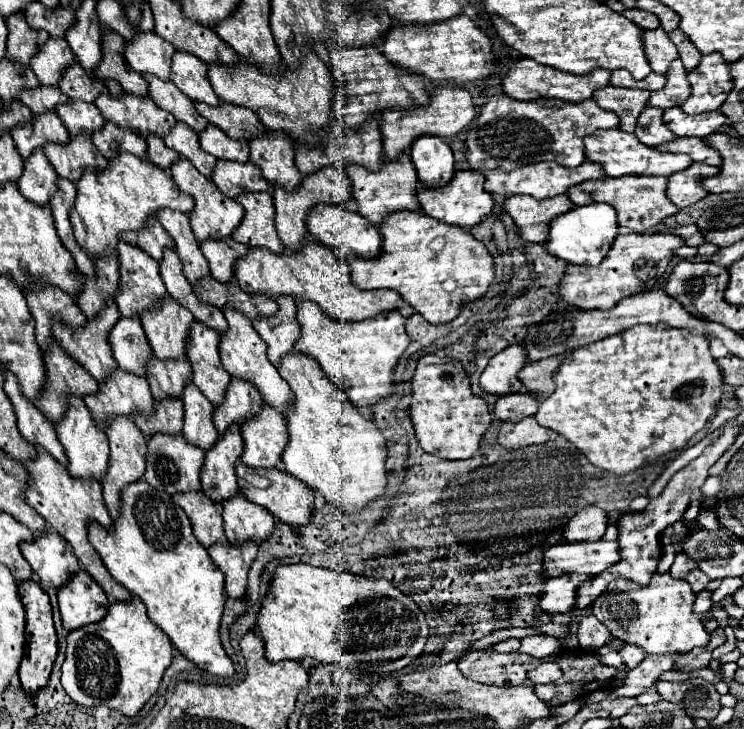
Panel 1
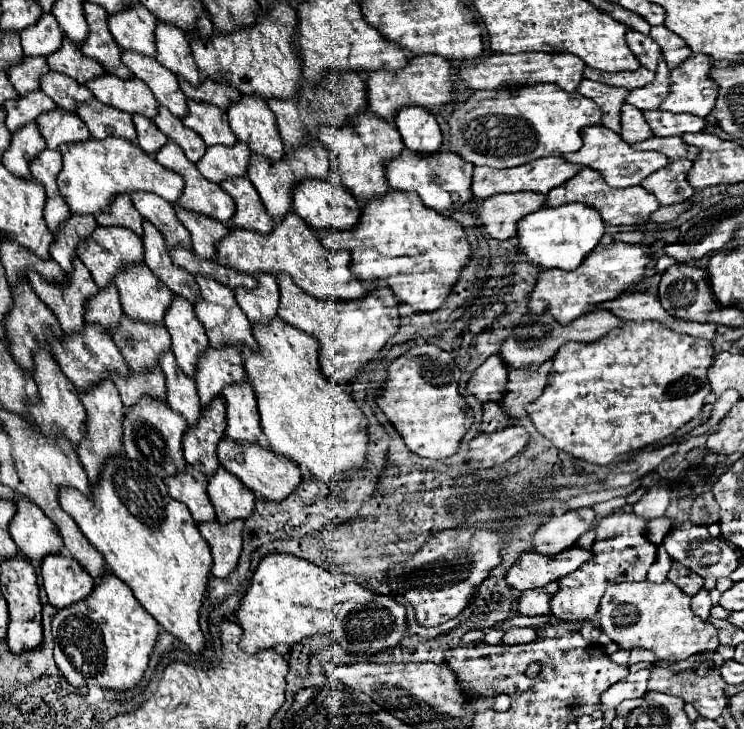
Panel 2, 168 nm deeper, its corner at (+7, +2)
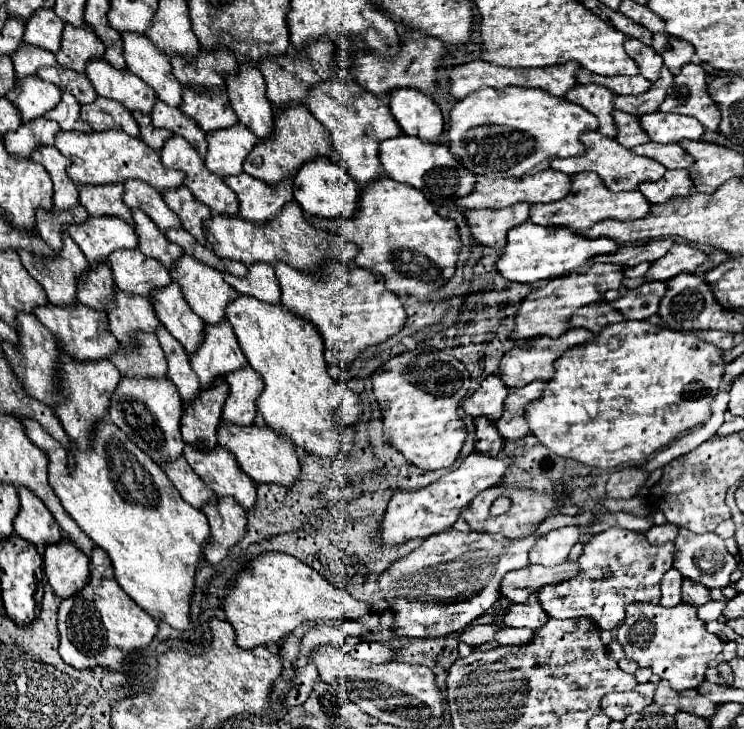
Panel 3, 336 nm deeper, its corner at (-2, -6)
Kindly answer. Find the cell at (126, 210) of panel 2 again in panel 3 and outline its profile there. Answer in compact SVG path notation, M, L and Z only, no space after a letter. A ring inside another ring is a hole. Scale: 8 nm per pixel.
M80 185L80 205L94 217L100 215L116 215L124 219L128 225L134 225L130 207L122 201L124 187L122 185Z

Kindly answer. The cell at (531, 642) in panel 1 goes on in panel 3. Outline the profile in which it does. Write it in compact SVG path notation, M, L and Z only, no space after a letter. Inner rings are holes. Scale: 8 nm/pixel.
M504 627L500 629L494 639L500 643L500 645L524 645L526 641L530 641L530 629L522 627L522 629L512 629L512 627Z

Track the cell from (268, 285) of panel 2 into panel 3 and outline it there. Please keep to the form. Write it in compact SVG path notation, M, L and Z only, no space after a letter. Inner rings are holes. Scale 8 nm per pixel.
M252 263L248 267L246 277L236 277L230 273L224 273L226 283L230 283L238 293L252 295L266 303L280 303L280 285L274 275L274 267L268 263Z

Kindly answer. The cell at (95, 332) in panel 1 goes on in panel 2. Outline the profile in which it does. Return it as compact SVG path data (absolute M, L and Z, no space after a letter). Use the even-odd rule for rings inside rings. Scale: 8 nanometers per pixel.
M77 261L77 273L69 275L69 289L57 289L57 285L45 285L35 273L29 273L29 285L35 295L55 313L63 333L83 333L87 301L99 293L89 269Z

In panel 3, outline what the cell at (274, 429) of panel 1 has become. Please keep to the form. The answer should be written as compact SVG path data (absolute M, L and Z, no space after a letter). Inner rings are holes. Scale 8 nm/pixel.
M246 365L244 369L238 369L226 377L228 383L228 397L226 405L222 407L222 417L230 423L238 425L252 425L256 415L256 399L264 389L262 377Z

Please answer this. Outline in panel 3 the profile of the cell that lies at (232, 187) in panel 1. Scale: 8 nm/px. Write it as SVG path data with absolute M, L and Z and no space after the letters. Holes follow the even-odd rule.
M236 123L230 129L218 129L214 133L208 133L206 141L206 167L218 177L228 177L242 173L242 163L258 143L258 137L246 125Z

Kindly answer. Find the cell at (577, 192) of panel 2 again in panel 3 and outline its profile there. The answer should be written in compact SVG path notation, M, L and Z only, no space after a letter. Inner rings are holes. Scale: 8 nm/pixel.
M576 173L570 175L572 187L568 195L556 203L534 203L530 207L530 221L536 225L544 227L568 227L572 231L582 231L590 229L594 223L602 219L620 219L620 221L630 221L630 219L642 219L650 211L650 203L642 197L640 191L622 191L622 193L612 193L602 179L596 173Z

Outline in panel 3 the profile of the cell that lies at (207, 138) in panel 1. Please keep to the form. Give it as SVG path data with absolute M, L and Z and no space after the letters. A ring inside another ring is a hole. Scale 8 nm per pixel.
M184 87L180 111L192 117L206 133L216 129L226 129L238 121L228 101L226 89L210 89L204 93L200 89Z

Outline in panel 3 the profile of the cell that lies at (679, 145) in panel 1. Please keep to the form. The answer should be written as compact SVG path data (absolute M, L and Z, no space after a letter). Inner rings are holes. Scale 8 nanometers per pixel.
M644 143L644 145L638 145L632 149L636 155L644 155L644 157L650 157L654 161L660 161L666 169L688 169L694 159L678 145L678 143L668 143L668 145L662 145L662 143Z

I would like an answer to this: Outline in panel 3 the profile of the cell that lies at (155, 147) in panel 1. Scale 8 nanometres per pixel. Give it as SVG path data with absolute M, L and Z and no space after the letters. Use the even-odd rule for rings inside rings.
M132 111L132 115L134 115L134 119L136 119L138 127L140 127L140 137L142 137L142 141L144 141L146 145L150 145L152 149L160 151L162 145L164 145L164 141L166 141L172 133L166 131L166 129L154 127L152 121L150 121L150 115L144 115L144 113L138 113L138 111Z

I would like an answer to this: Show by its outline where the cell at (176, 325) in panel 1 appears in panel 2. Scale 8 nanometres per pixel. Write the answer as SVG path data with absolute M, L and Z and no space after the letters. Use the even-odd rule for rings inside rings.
M145 263L125 269L125 273L115 279L115 285L119 289L123 313L129 319L163 325L165 313L175 295L145 267Z

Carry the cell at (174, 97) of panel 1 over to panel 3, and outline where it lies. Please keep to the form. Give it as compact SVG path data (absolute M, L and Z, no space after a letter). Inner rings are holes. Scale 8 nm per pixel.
M122 33L122 41L126 67L154 87L160 101L178 107L182 103L182 85L172 73L168 55L142 33Z

